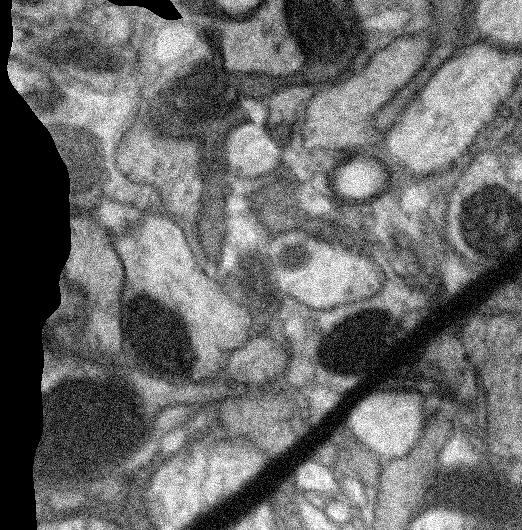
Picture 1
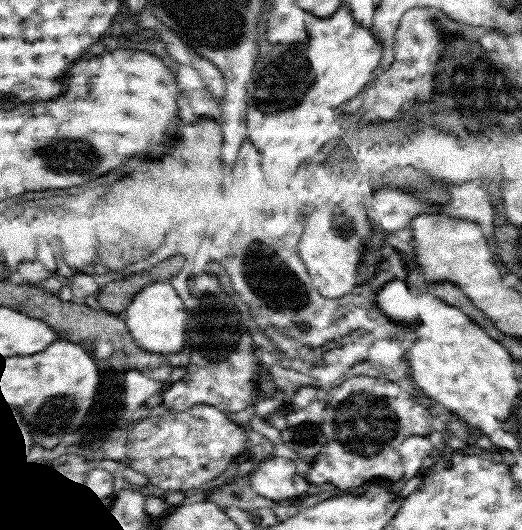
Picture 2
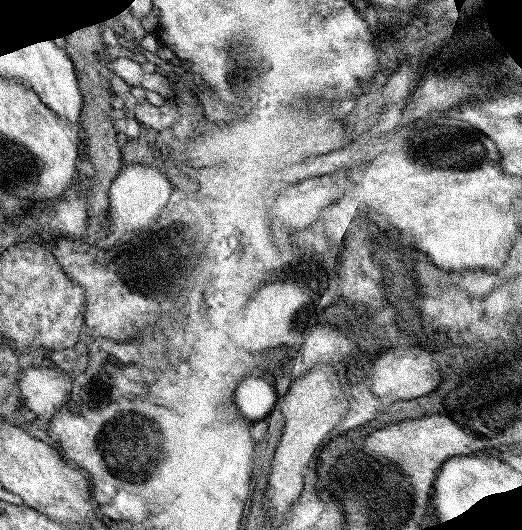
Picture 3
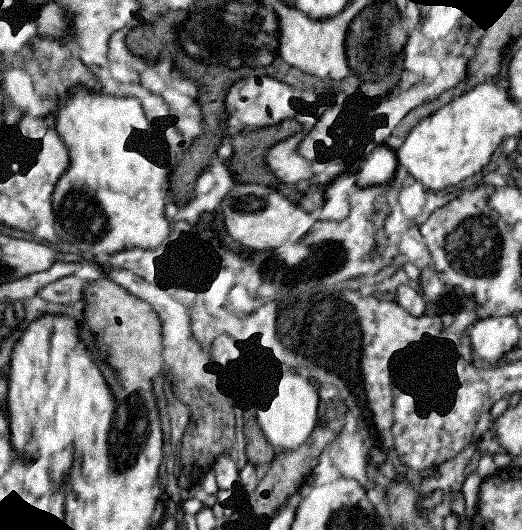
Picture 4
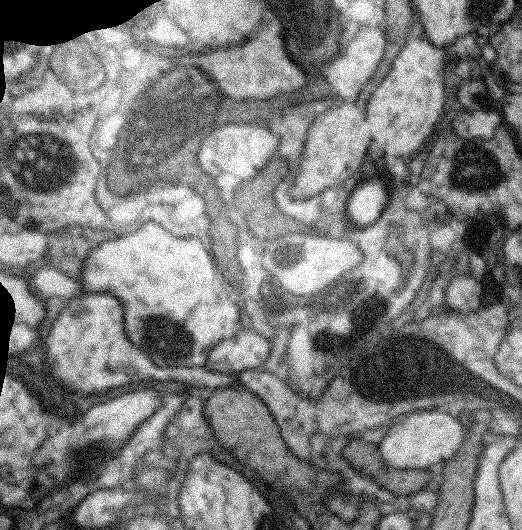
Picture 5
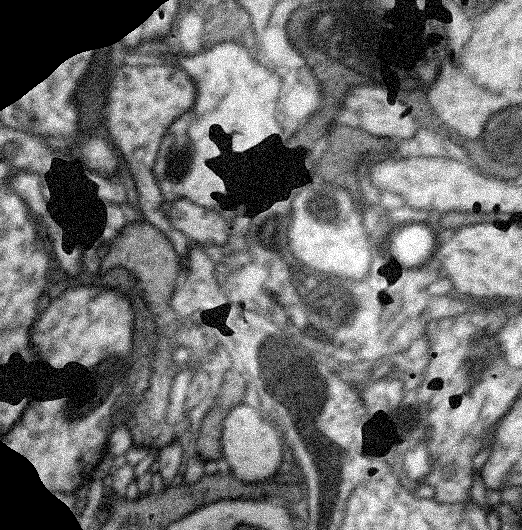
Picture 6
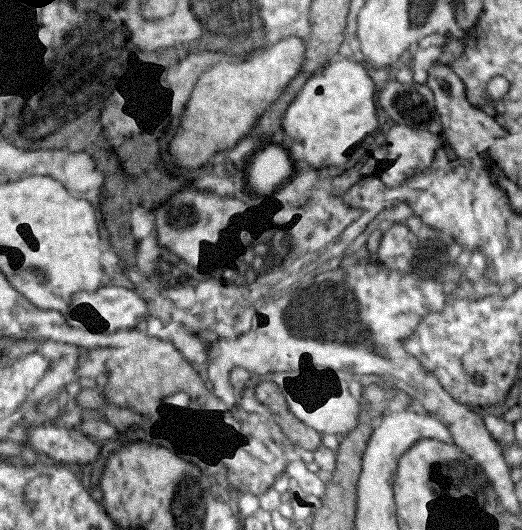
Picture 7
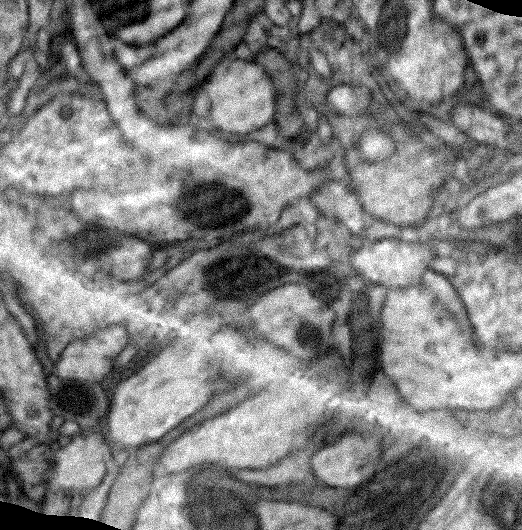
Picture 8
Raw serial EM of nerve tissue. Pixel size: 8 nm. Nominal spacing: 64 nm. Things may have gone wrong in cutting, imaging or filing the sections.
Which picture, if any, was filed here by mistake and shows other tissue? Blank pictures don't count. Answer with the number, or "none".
none

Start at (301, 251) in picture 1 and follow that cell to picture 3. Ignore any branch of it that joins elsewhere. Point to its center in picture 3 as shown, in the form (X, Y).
(288, 315)

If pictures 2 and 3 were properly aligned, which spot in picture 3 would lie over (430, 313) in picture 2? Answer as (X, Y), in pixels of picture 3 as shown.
(233, 462)

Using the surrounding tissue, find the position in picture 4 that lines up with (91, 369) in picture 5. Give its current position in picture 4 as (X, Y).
(9, 209)

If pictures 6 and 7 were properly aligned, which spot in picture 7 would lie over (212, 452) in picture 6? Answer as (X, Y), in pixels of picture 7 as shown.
(317, 437)

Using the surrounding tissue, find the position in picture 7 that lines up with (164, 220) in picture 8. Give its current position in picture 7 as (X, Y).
(365, 287)

